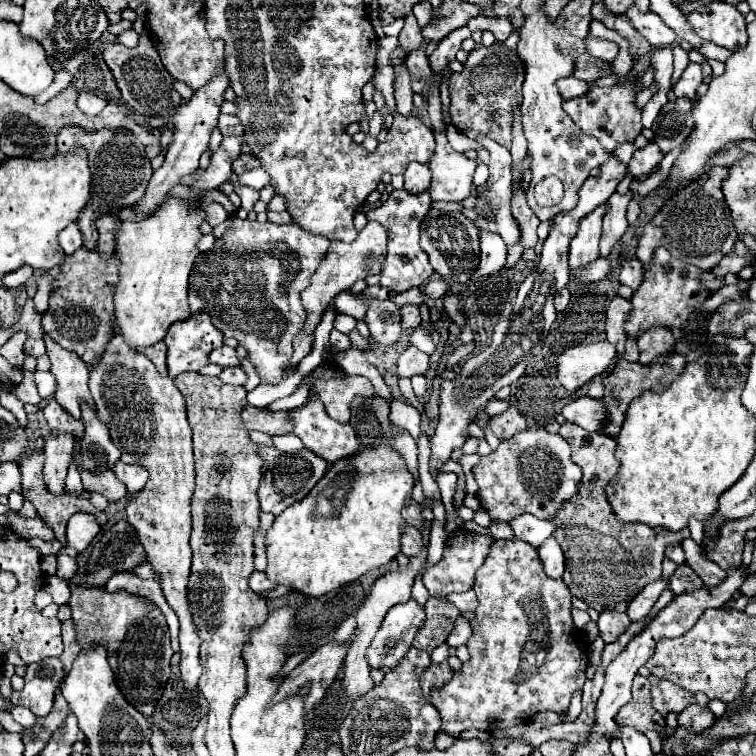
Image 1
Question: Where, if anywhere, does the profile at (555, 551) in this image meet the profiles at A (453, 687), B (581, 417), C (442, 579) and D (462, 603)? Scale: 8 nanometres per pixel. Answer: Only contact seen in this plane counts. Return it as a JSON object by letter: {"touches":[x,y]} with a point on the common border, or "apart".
{"A":{"touches":[544,569]},"B":"apart","C":"apart","D":"apart"}

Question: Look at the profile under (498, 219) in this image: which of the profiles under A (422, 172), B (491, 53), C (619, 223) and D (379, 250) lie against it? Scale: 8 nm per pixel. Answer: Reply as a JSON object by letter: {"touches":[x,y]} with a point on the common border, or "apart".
{"A":"apart","B":{"touches":[493,139]},"C":"apart","D":"apart"}

